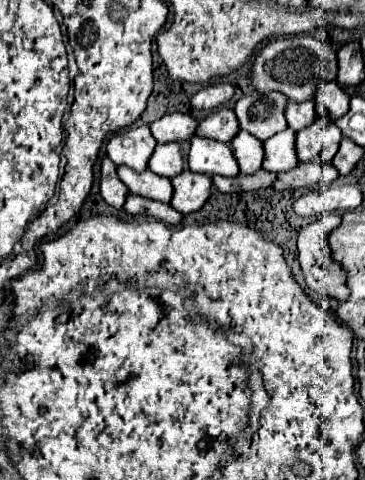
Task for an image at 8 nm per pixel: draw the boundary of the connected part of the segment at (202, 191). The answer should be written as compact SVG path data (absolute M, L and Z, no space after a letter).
M185 169L181 175L173 177L171 183L175 189L171 205L185 215L201 209L203 203L207 203L207 199L211 197L213 183L209 175L199 175Z

